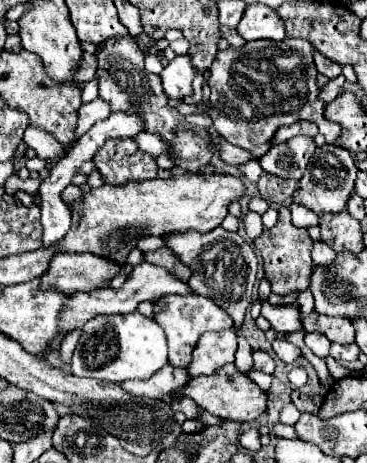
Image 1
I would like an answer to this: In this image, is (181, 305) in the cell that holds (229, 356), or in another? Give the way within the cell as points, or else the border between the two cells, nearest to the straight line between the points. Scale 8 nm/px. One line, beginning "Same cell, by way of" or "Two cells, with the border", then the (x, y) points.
Two cells, with the border (186, 369), (192, 360), (192, 353), (197, 347), (199, 338), (205, 332), (220, 332), (232, 329)

